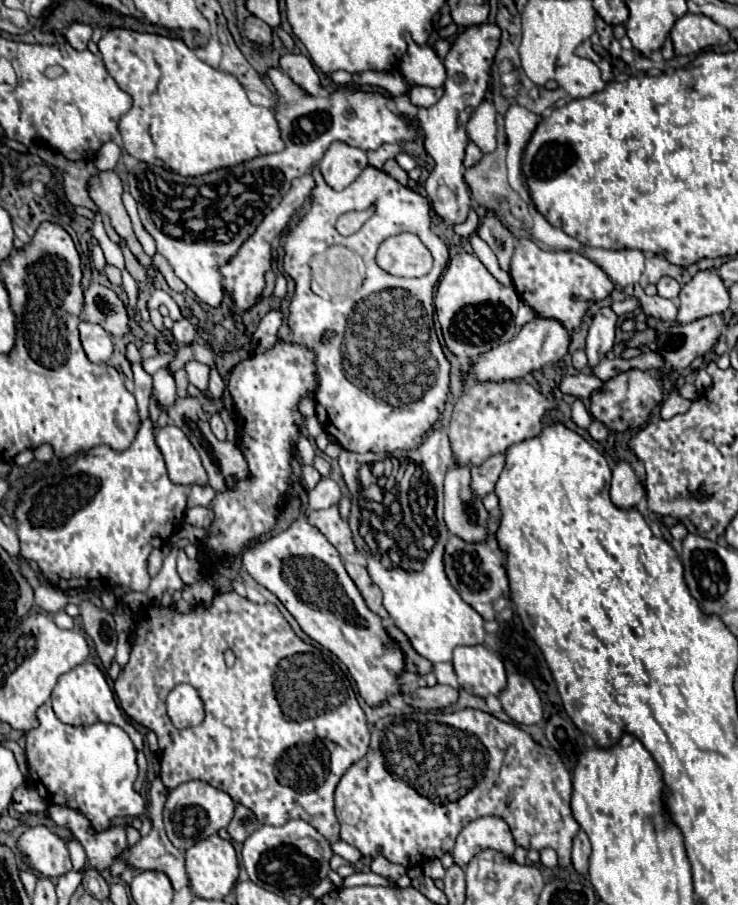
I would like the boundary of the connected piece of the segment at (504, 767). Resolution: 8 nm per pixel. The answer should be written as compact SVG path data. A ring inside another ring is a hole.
M466 708L466 710L460 710L460 712L439 712L436 714L434 712L414 712L414 714L406 714L406 716L386 716L386 718L380 718L376 724L372 724L372 744L370 744L370 752L368 752L362 760L358 760L356 764L352 764L352 766L346 770L346 774L340 778L340 782L338 782L338 786L336 786L336 792L334 792L334 800L336 800L336 818L338 818L338 822L340 822L340 840L344 840L344 842L348 842L350 846L358 848L358 850L362 852L362 856L370 856L370 858L384 856L386 860L390 860L390 862L394 862L394 864L400 864L400 866L404 866L404 868L412 868L414 864L418 866L418 860L424 862L424 860L434 858L434 856L436 856L436 858L442 858L446 852L450 852L450 850L454 848L456 836L460 834L460 830L462 830L470 820L476 820L476 818L482 818L482 816L502 816L502 818L510 824L512 834L514 834L514 840L516 840L518 846L522 846L524 850L538 850L538 852L544 850L544 848L554 848L556 854L558 854L560 866L562 866L562 868L570 868L570 866L572 866L572 862L570 862L572 840L574 840L574 836L576 836L578 830L580 830L578 822L574 820L574 816L572 816L572 812L570 812L570 794L572 794L572 780L570 780L570 774L568 774L568 770L564 768L562 758L558 756L558 752L554 752L554 750L550 750L550 748L546 750L544 746L540 746L538 742L534 742L530 734L526 734L524 730L520 730L520 728L514 726L514 724L502 722L502 720L494 718L492 714L488 714L488 712ZM424 718L426 718L426 722L430 719L434 719L438 724L422 726L422 724L424 724ZM376 744L384 744L384 752L388 752L388 768L392 768L392 772L396 772L396 776L400 776L400 778L394 778L394 774L386 768L384 752L382 752L382 748L374 748ZM402 758L414 758L414 760L410 760L408 768L404 768ZM410 778L428 778L428 796L432 796L432 800L436 800L436 802L432 802L428 796L422 796L416 788L410 788L410 786L408 786L408 784L412 782Z

